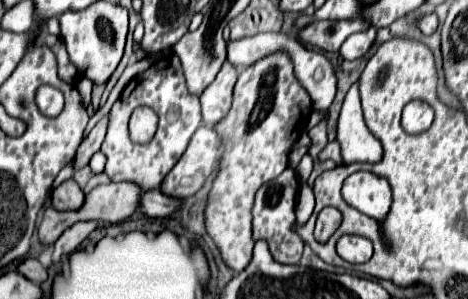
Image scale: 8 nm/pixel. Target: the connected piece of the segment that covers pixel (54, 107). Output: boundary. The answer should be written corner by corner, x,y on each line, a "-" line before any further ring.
41,86
41,90
37,90
37,106
43,114
59,114
63,106
63,94
57,88

